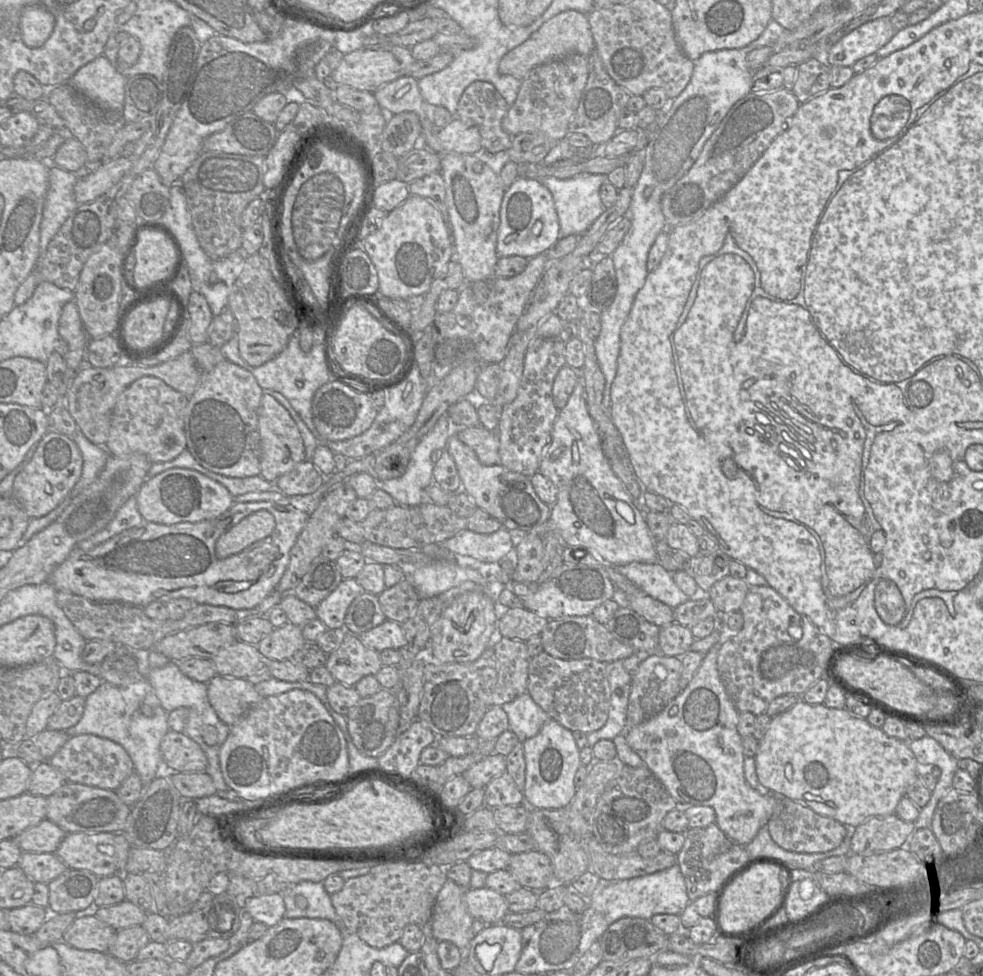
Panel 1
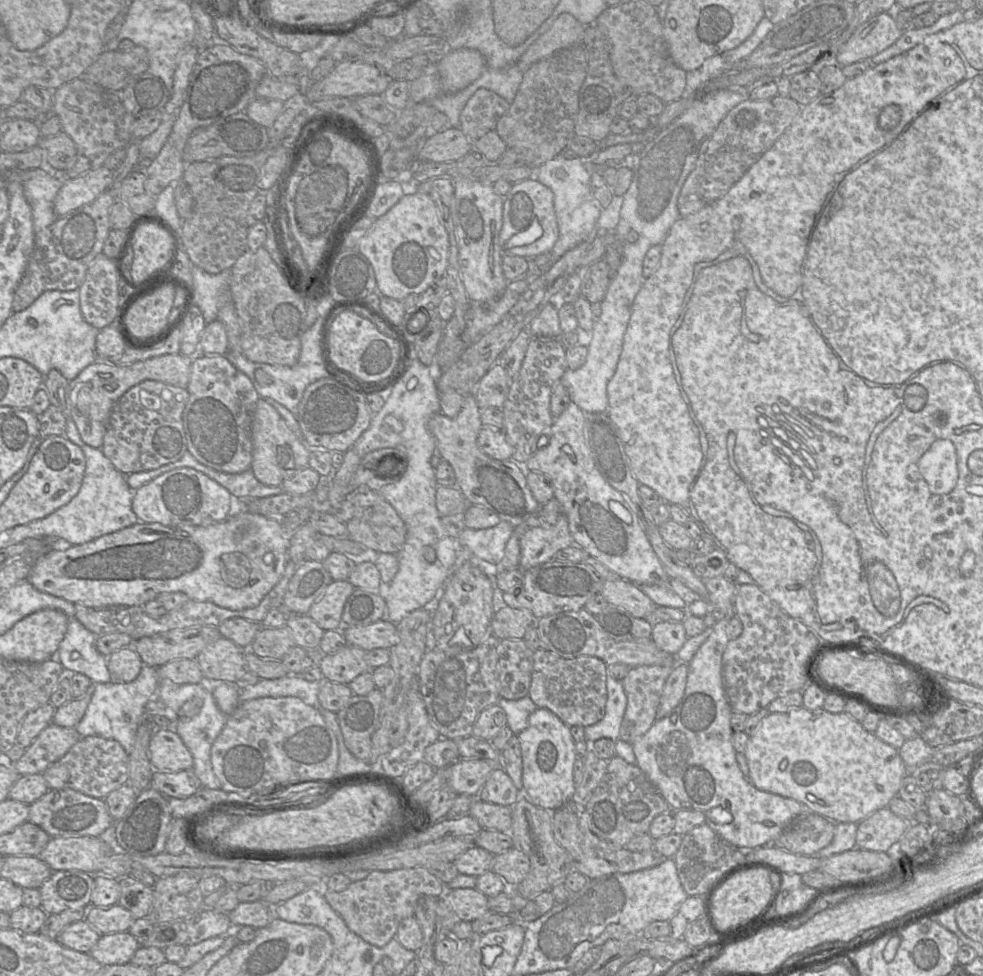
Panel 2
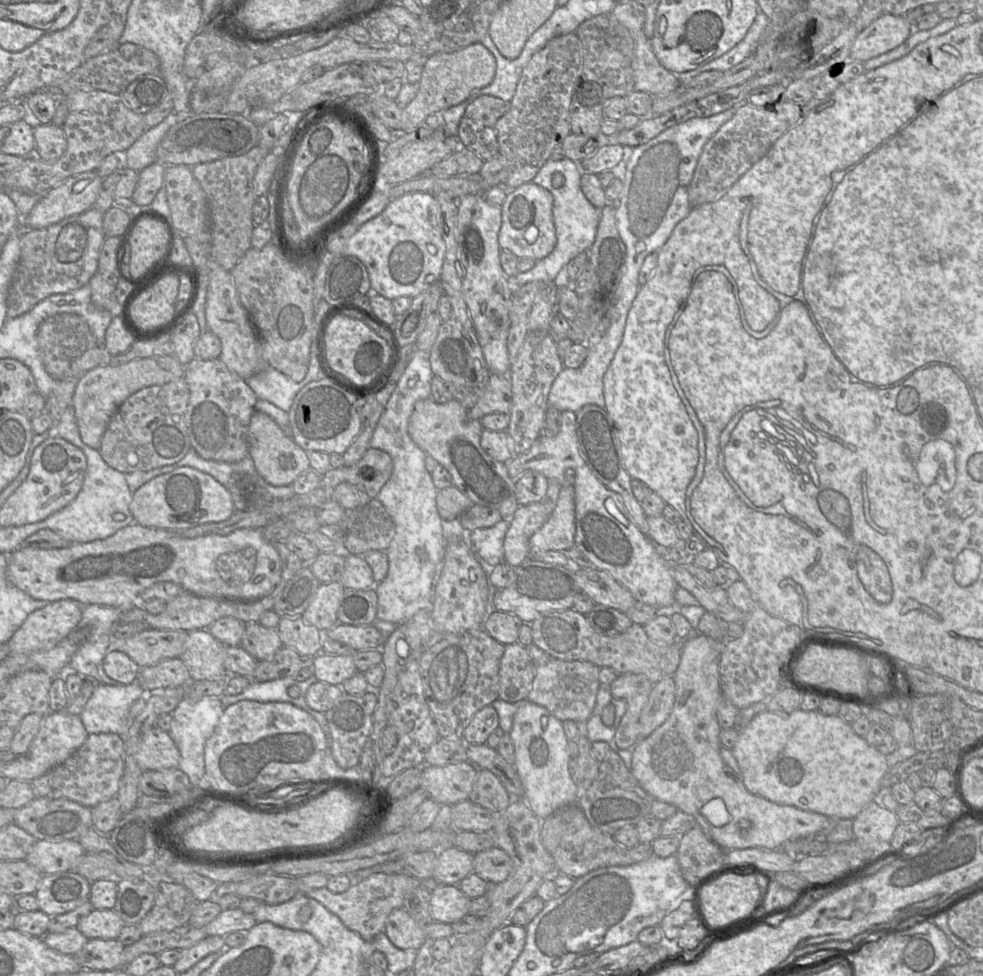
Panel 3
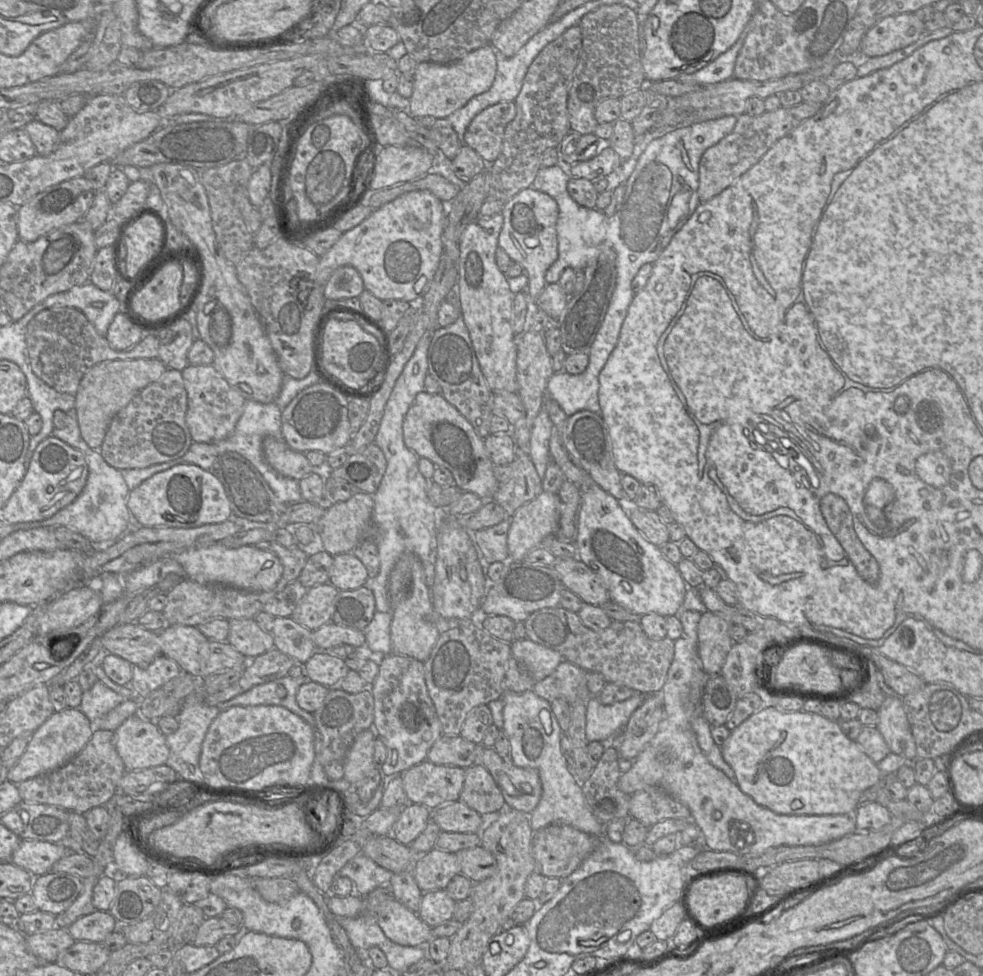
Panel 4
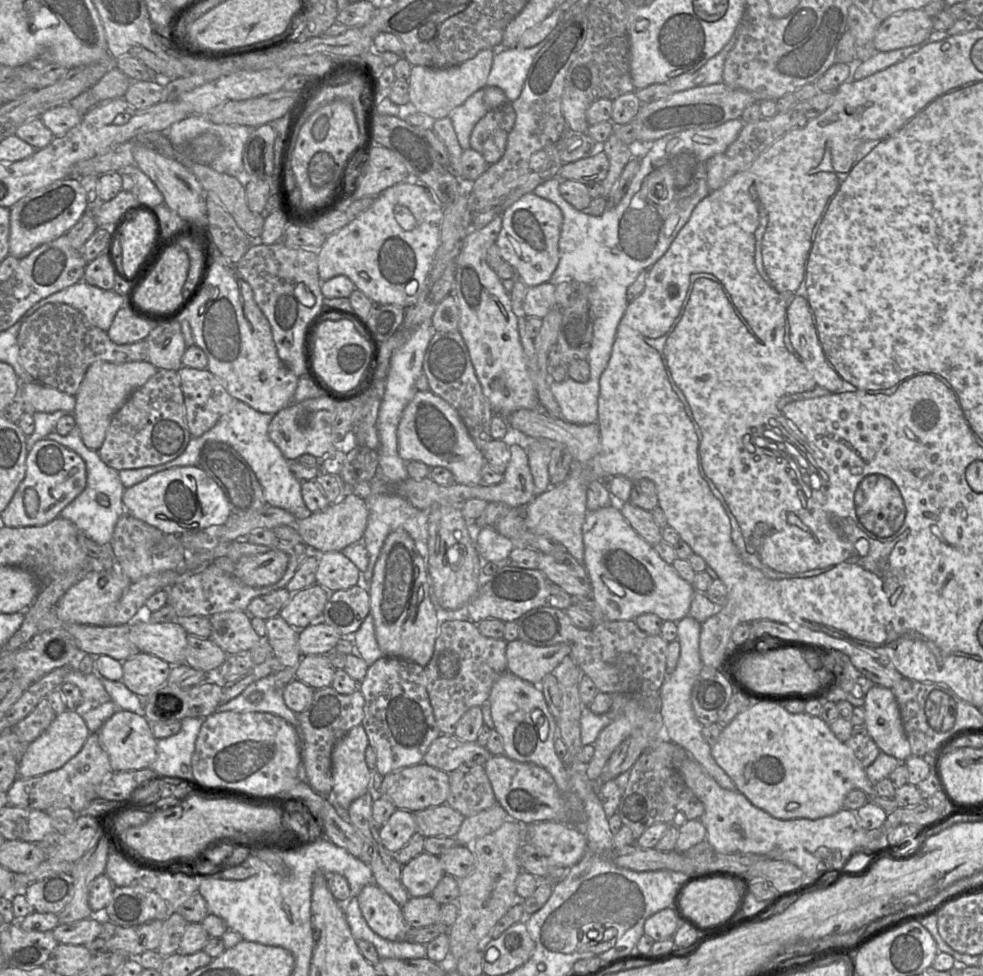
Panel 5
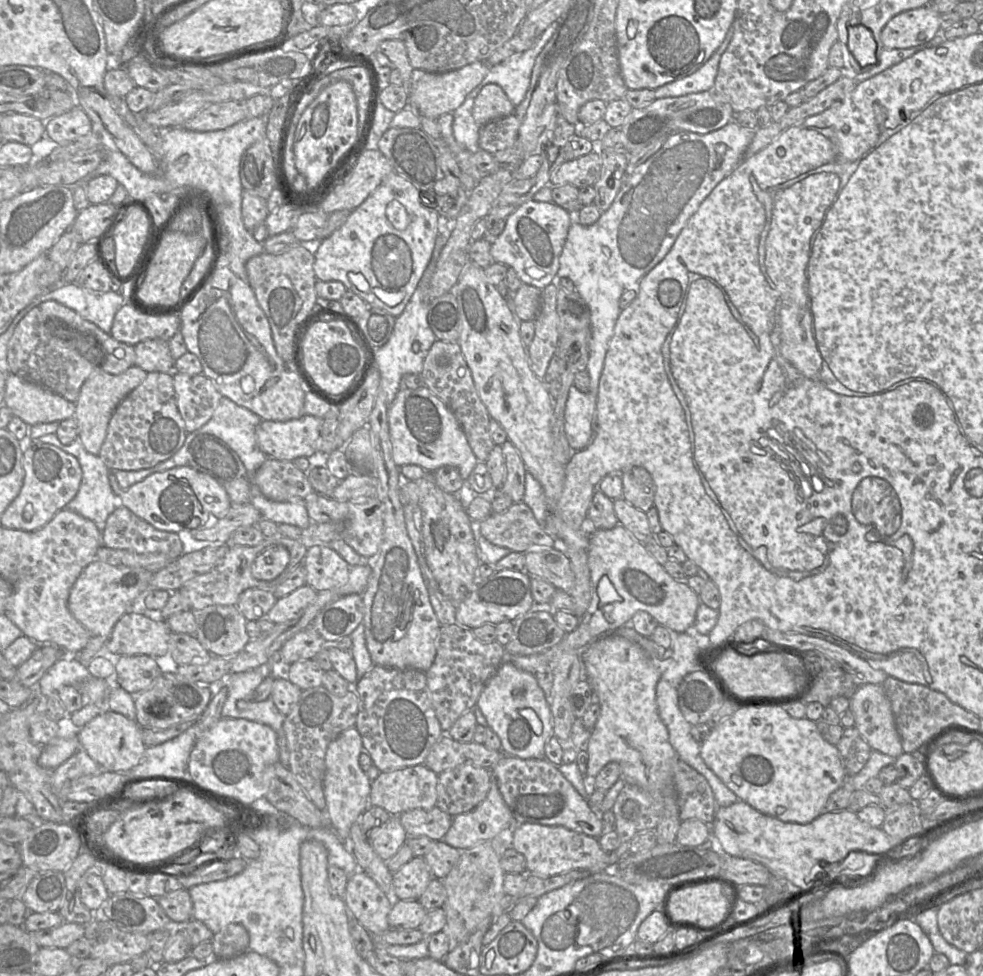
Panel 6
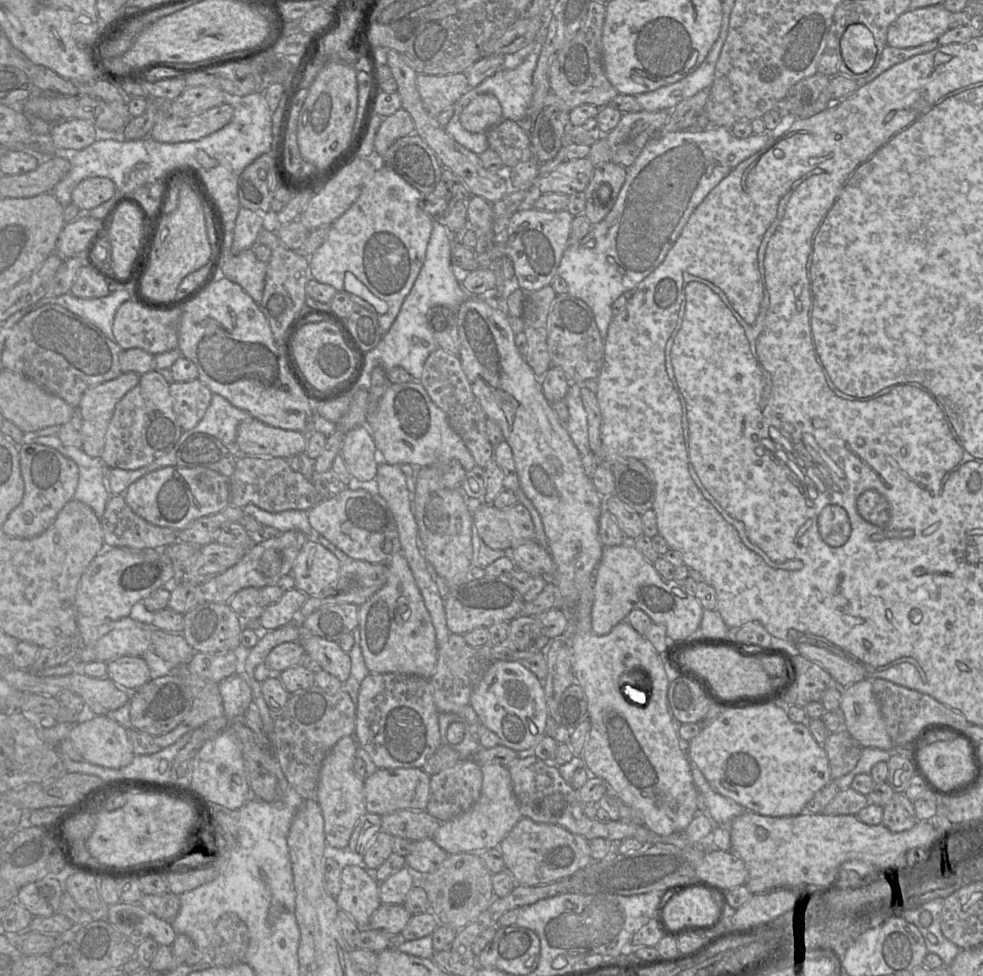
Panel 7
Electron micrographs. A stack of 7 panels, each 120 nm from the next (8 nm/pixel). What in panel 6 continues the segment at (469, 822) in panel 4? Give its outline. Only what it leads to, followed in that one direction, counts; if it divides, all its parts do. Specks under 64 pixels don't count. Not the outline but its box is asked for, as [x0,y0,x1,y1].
[398,806,453,841]

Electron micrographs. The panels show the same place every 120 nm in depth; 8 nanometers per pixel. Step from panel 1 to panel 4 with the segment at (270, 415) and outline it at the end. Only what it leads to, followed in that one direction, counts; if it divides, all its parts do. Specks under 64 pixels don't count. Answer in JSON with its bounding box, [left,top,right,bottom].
[263,436,316,480]

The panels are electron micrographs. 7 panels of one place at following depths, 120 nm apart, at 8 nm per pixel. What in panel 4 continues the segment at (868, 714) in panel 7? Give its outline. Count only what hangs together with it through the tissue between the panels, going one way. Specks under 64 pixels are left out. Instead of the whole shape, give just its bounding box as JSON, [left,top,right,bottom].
[877,696,917,761]

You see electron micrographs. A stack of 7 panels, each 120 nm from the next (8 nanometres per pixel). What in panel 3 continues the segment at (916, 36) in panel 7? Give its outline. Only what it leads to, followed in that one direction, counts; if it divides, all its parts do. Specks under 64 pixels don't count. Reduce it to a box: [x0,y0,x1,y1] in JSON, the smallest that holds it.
[849,13,914,63]

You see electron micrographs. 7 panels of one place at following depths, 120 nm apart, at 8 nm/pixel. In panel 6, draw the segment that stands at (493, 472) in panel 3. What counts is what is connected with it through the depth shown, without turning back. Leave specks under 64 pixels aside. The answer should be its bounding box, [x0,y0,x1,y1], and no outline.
[388,386,478,481]

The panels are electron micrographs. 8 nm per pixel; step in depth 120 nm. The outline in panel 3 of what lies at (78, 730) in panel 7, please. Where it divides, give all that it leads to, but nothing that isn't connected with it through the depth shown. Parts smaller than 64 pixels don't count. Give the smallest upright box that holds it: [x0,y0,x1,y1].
[136,726,179,771]

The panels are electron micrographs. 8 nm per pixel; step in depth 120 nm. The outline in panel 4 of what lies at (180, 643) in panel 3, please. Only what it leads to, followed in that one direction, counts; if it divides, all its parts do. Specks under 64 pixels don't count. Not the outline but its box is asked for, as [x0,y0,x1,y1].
[97,622,161,666]

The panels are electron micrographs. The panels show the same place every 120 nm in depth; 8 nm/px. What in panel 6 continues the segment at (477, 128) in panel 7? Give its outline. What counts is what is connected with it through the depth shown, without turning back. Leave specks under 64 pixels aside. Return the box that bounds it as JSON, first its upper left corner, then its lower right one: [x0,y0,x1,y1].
[472,83,514,126]

